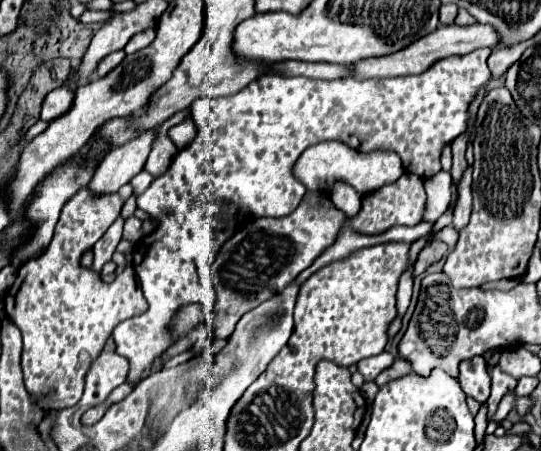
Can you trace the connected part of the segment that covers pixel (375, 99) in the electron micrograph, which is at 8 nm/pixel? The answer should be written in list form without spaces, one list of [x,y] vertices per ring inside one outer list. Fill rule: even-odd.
[[[483,47],[483,49],[471,51],[471,53],[467,53],[467,55],[451,55],[451,57],[447,57],[447,59],[439,59],[439,63],[433,63],[427,71],[423,71],[423,73],[419,73],[419,75],[407,75],[407,77],[395,77],[395,79],[367,79],[367,81],[335,79],[335,81],[321,81],[321,79],[307,79],[307,77],[263,75],[263,77],[255,79],[255,83],[249,83],[245,89],[241,89],[241,91],[235,93],[235,95],[217,97],[217,99],[213,99],[213,97],[197,99],[197,101],[191,105],[191,115],[193,115],[195,125],[197,125],[197,129],[199,129],[197,137],[193,139],[193,145],[181,149],[181,151],[175,155],[175,159],[173,159],[173,163],[171,163],[169,171],[167,171],[165,175],[153,179],[153,183],[149,185],[149,189],[147,189],[143,195],[137,197],[137,207],[143,209],[143,211],[147,211],[149,215],[153,215],[153,217],[159,221],[159,225],[157,225],[155,231],[151,231],[149,235],[145,235],[145,237],[135,245],[135,253],[133,253],[133,269],[135,269],[135,273],[137,273],[137,277],[139,277],[143,295],[145,295],[145,299],[147,299],[147,303],[149,303],[149,309],[147,309],[143,315],[139,315],[139,317],[131,317],[131,319],[119,323],[119,325],[115,327],[115,331],[113,331],[115,351],[117,351],[119,355],[127,357],[129,363],[131,363],[131,369],[129,369],[127,379],[133,381],[133,383],[139,383],[139,379],[147,377],[147,375],[149,375],[149,369],[151,369],[151,363],[153,363],[155,357],[159,357],[167,347],[189,347],[187,351],[183,351],[183,353],[171,357],[171,359],[165,363],[165,367],[171,368],[181,363],[185,363],[194,357],[185,356],[186,352],[199,354],[202,351],[190,351],[193,344],[211,344],[215,340],[215,338],[211,339],[208,336],[208,332],[205,328],[207,326],[197,325],[197,327],[193,327],[185,337],[173,343],[173,341],[169,341],[169,333],[167,333],[169,321],[171,321],[173,313],[175,313],[179,307],[187,307],[187,305],[201,305],[205,314],[207,314],[207,311],[213,313],[215,307],[215,290],[211,282],[211,276],[209,276],[210,263],[217,257],[221,245],[223,245],[223,243],[225,243],[225,241],[227,241],[227,239],[243,225],[245,219],[241,219],[239,215],[245,215],[245,213],[247,213],[247,215],[251,215],[251,217],[285,217],[285,215],[289,215],[291,211],[295,211],[295,207],[301,203],[301,197],[305,195],[305,187],[303,187],[303,183],[299,183],[299,181],[293,177],[291,169],[293,169],[297,157],[299,157],[307,147],[311,147],[311,145],[315,145],[315,143],[321,143],[321,141],[327,141],[327,139],[339,139],[339,141],[345,141],[347,145],[351,145],[353,149],[363,151],[363,153],[369,153],[369,151],[379,149],[379,147],[383,147],[383,149],[393,149],[393,151],[397,151],[397,153],[401,155],[401,161],[403,161],[405,171],[411,171],[411,173],[415,173],[415,175],[419,175],[419,177],[423,177],[423,179],[435,175],[435,173],[441,169],[439,155],[441,155],[443,145],[445,145],[445,143],[451,143],[457,135],[461,135],[461,133],[465,131],[465,127],[467,127],[467,107],[469,107],[471,99],[475,97],[475,91],[479,89],[479,85],[485,83],[485,81],[489,79],[487,57],[491,55],[491,51],[493,51],[493,49]],[[223,205],[231,205],[231,207],[239,209],[239,215],[227,215],[227,213],[223,213],[223,209],[221,209]]]

